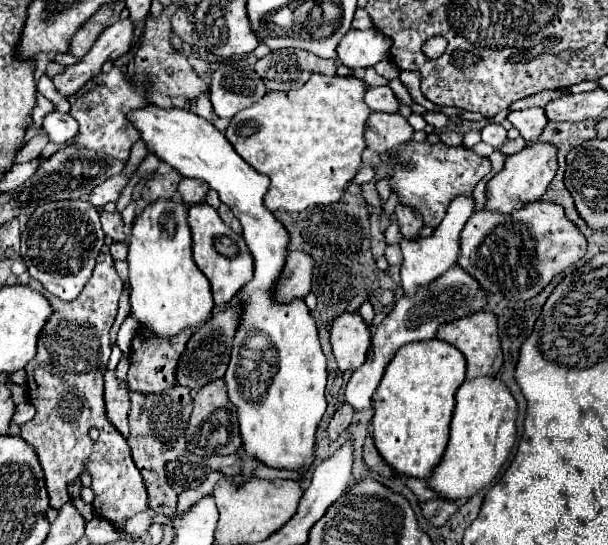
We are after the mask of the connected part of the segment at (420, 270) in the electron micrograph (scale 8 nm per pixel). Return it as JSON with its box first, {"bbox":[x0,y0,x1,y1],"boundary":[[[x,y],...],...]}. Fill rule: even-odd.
{"bbox":[399,196,475,296],"boundary":[[[459,196],[453,200],[453,204],[449,206],[443,222],[439,224],[439,228],[435,230],[435,234],[431,238],[421,238],[417,242],[411,240],[399,240],[399,246],[403,250],[403,268],[401,268],[401,286],[403,290],[413,296],[417,286],[421,284],[429,284],[431,280],[439,278],[443,272],[447,272],[451,266],[457,264],[457,256],[459,256],[459,234],[465,226],[465,222],[469,220],[469,216],[475,212],[473,208],[475,200],[473,198],[465,198]]]}

